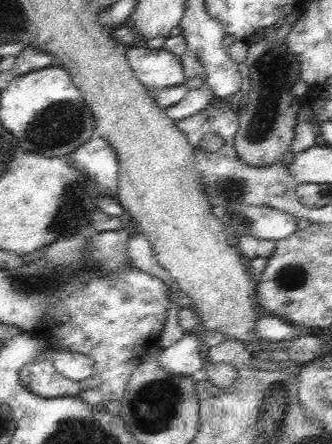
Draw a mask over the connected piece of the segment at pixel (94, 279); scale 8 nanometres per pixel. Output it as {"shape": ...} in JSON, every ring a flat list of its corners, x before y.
{"shape":[[128,264,127,267,119,269,113,275,111,273,95,275,95,271,75,273,69,283,59,285,55,297,57,297,57,301,53,301,49,305,49,309,43,315,43,321,33,329,32,333,35,333,37,338,45,340,47,348,54,352,63,351,90,355,94,359,93,373,84,381,71,381,56,371,50,357,41,355,39,359,29,361,21,367,20,383,30,392,47,399,66,395,78,397,81,391,98,389,105,402,113,401,113,399,120,400,125,393,131,374,159,339,166,320,167,304,171,297,170,288,162,279,153,277]]}

